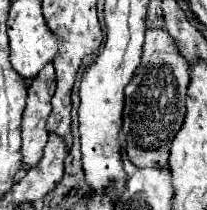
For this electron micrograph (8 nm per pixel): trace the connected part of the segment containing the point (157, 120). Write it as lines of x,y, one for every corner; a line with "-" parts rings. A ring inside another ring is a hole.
148,29
144,39
144,55
134,79
126,87
122,133
126,139
126,153
136,167
164,167
168,163
168,149
180,131
186,115
186,89
190,83
190,65
176,53
176,43
168,31

